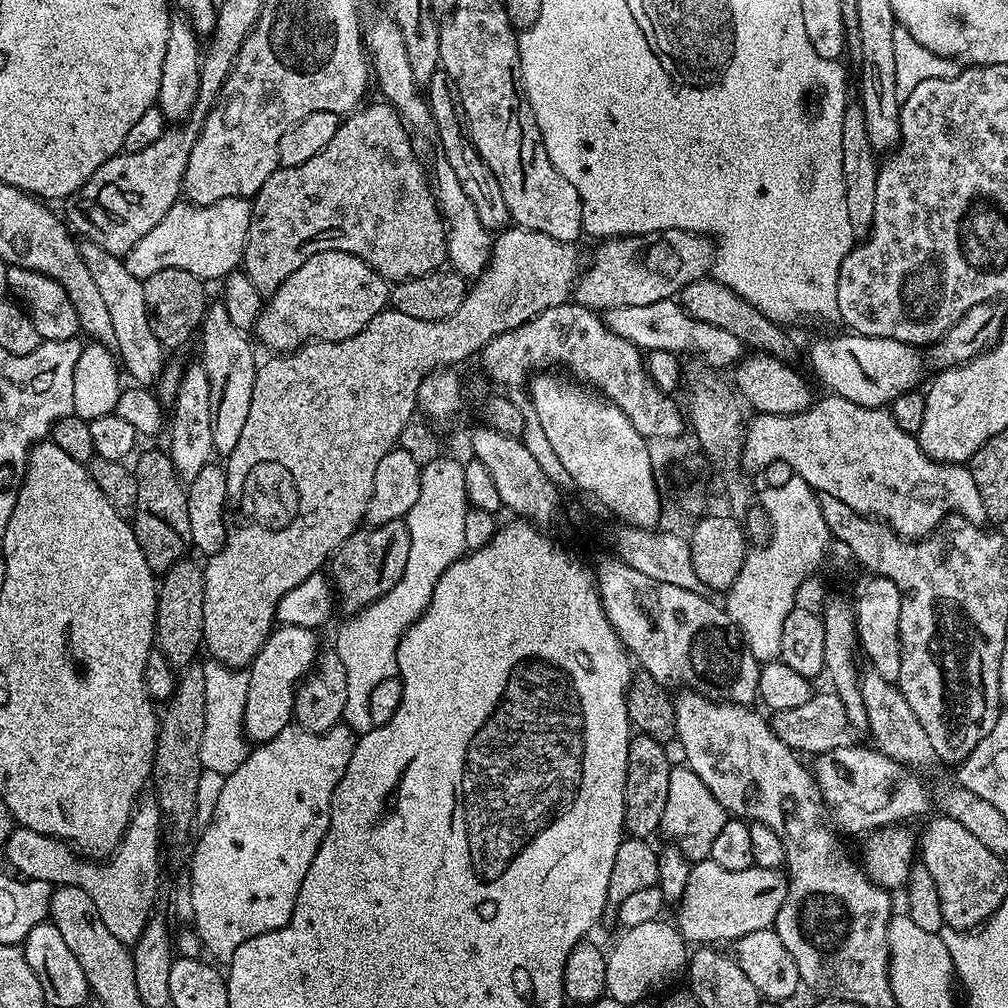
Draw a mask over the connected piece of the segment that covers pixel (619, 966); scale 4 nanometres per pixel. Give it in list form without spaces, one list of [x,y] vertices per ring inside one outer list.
[[[662,918],[659,920],[651,920],[650,922],[644,922],[639,926],[627,928],[622,934],[623,935],[613,946],[612,950],[610,948],[607,953],[607,986],[605,991],[611,999],[626,1002],[629,1006],[635,1001],[645,1001],[648,998],[648,995],[664,989],[679,975],[681,977],[685,973],[688,961],[688,949],[686,950],[688,944],[675,923],[670,924]]]

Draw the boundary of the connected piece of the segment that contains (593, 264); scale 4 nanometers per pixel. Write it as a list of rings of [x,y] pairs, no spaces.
[[[662,230],[661,232],[651,232],[645,236],[618,236],[608,238],[603,241],[604,244],[592,256],[592,261],[587,261],[586,267],[581,271],[574,289],[575,303],[582,305],[584,308],[593,310],[607,310],[610,308],[629,308],[630,306],[650,306],[650,302],[662,302],[679,297],[680,291],[688,286],[690,282],[695,280],[703,280],[709,275],[708,272],[712,268],[712,244],[714,245],[713,237],[704,236],[700,232],[687,232],[686,230]]]

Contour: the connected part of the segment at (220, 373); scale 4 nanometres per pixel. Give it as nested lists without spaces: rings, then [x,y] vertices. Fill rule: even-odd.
[[[222,302],[207,305],[202,321],[202,336],[203,332],[200,352],[204,355],[202,363],[210,382],[212,446],[219,455],[221,452],[221,457],[226,458],[234,446],[238,446],[238,437],[250,414],[250,394],[254,394],[258,359],[252,353],[253,341],[242,330],[238,330],[234,322],[230,322],[230,314],[226,314],[226,306]]]

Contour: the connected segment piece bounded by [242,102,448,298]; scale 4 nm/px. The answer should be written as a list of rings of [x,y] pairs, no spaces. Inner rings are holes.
[[[379,103],[372,104],[369,108],[357,107],[351,114],[345,115],[338,126],[338,134],[334,134],[334,138],[330,138],[330,146],[326,146],[314,158],[310,158],[310,162],[302,162],[302,166],[277,167],[276,172],[270,174],[268,181],[256,191],[252,200],[252,221],[249,226],[248,241],[244,248],[242,270],[250,278],[250,282],[254,282],[254,286],[260,292],[261,297],[271,296],[279,284],[286,282],[286,278],[290,274],[294,274],[294,270],[298,270],[298,266],[302,266],[302,262],[306,262],[311,256],[319,252],[349,252],[354,254],[366,261],[375,272],[380,273],[389,282],[413,280],[416,276],[425,276],[428,272],[437,271],[447,261],[446,225],[436,203],[429,173],[427,176],[423,166],[416,161],[416,152],[412,149],[411,142],[408,141],[409,129],[405,128],[403,122],[400,121],[400,115],[392,109],[391,104]]]

